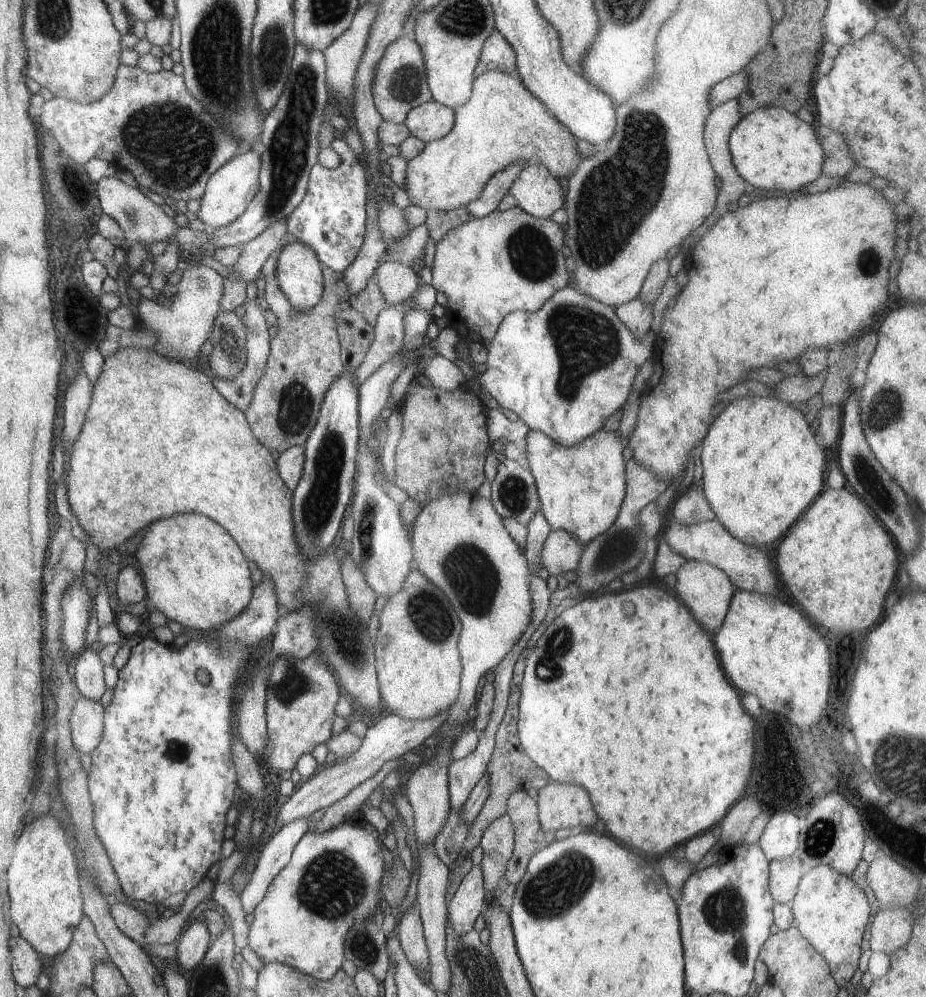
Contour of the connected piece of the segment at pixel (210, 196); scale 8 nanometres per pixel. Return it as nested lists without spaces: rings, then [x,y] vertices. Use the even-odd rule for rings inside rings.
[[[251,148],[232,156],[209,176],[196,214],[196,218],[205,224],[208,231],[215,230],[219,226],[227,226],[243,214],[243,210],[259,190],[259,168],[261,162],[259,162],[258,148]]]

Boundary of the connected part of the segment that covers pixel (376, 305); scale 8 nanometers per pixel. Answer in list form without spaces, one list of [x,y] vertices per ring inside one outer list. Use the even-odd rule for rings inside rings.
[[[374,279],[368,280],[357,294],[347,296],[347,300],[349,308],[355,309],[372,327],[375,326],[377,314],[387,306]]]

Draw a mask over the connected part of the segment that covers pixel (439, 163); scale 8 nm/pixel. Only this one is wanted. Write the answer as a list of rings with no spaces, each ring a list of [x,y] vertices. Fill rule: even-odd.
[[[488,70],[474,77],[469,100],[456,106],[453,114],[453,128],[440,139],[425,143],[417,156],[406,161],[404,191],[410,204],[424,210],[447,212],[473,202],[479,198],[480,189],[497,170],[519,160],[526,164],[543,164],[557,179],[569,177],[580,161],[579,152],[575,150],[574,136],[561,122],[545,112],[542,102],[521,84],[515,72]]]

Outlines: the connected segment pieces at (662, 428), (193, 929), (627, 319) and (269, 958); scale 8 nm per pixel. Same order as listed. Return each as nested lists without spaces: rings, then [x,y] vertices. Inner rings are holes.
[[[843,180],[841,184],[824,192],[788,196],[781,194],[776,198],[770,196],[759,198],[743,208],[737,207],[736,210],[725,212],[711,228],[705,230],[705,234],[701,234],[701,238],[687,252],[684,264],[687,282],[676,294],[675,304],[666,306],[665,312],[661,316],[657,348],[649,358],[653,372],[646,380],[645,387],[639,395],[637,422],[627,441],[627,446],[633,452],[632,458],[635,458],[641,466],[645,466],[651,474],[671,483],[682,473],[681,470],[684,470],[691,450],[703,440],[710,425],[709,422],[711,422],[711,410],[719,401],[721,394],[735,386],[737,382],[746,380],[747,374],[753,368],[763,368],[763,366],[771,368],[779,362],[796,360],[803,350],[828,348],[835,342],[845,344],[855,332],[855,328],[859,326],[859,322],[873,316],[889,295],[887,279],[889,264],[895,258],[895,238],[897,236],[893,234],[893,228],[896,224],[897,220],[893,216],[893,210],[889,208],[889,204],[869,184],[857,184],[857,182],[849,182],[849,180]]]
[[[199,918],[191,924],[179,937],[175,960],[179,966],[179,972],[191,971],[201,962],[207,952],[207,944],[211,941],[205,920]]]
[[[636,296],[629,302],[618,306],[614,312],[635,338],[643,338],[645,333],[649,331],[652,306],[645,304],[641,300],[641,296]]]
[[[354,817],[322,833],[313,830],[305,832],[295,844],[289,862],[277,872],[267,886],[261,902],[253,909],[253,921],[248,924],[247,947],[265,965],[283,963],[320,981],[331,978],[345,959],[343,939],[347,930],[353,926],[355,920],[375,916],[373,912],[384,907],[381,900],[381,876],[385,867],[381,844],[375,828],[367,821]]]

